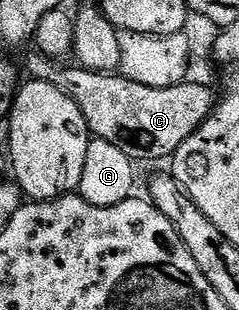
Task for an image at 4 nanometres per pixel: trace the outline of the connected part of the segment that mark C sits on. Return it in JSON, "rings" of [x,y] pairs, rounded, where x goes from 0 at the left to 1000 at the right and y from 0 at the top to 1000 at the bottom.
{"rings":[[[138,174],[109,190],[113,245],[126,255],[201,261],[218,274],[234,274],[234,287],[285,300],[285,313],[301,313],[301,326],[318,326],[318,339],[335,339],[335,365],[351,365],[381,439],[485,468],[485,481],[506,481],[540,513],[565,519],[590,519],[590,513],[707,516],[736,494],[736,481],[753,481],[753,468],[770,468],[770,455],[787,455],[787,442],[803,442],[803,429],[820,429],[820,416],[837,416],[837,403],[854,403],[854,390],[895,361],[904,342],[904,306],[891,306],[845,268],[782,261],[715,281],[623,281],[531,255],[506,235],[372,229],[339,210],[259,216],[276,210],[247,210],[230,194],[205,190],[197,177]]]}

